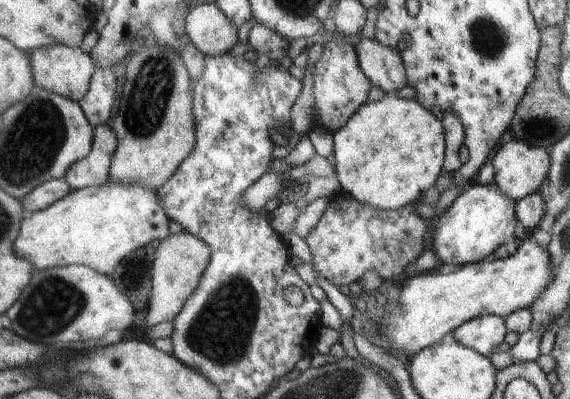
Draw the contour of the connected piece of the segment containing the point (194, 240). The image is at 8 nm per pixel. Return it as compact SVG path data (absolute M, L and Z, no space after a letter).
M188 232L172 234L160 241L152 268L152 295L148 301L148 325L155 326L164 321L173 322L180 315L186 301L189 301L201 284L202 275L210 263L210 257L212 257L210 245Z

